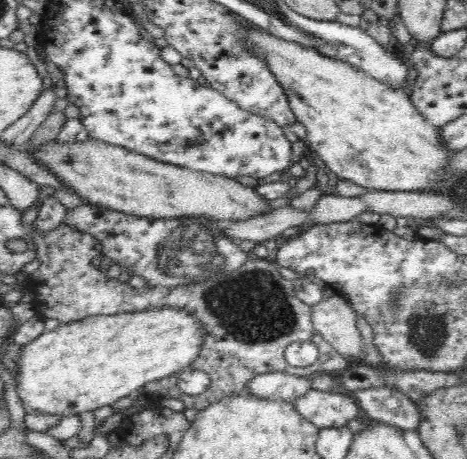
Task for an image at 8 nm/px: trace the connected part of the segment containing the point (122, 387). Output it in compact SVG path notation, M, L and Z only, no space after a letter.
M153 308L149 311L137 311L133 313L117 313L117 315L101 315L91 316L81 321L73 321L70 323L62 323L54 331L47 331L37 337L35 341L27 343L21 347L20 358L17 360L17 375L19 386L16 387L17 394L23 402L23 407L27 413L39 411L51 415L61 414L63 416L75 415L83 413L83 411L93 411L100 407L115 404L116 401L125 397L130 397L131 393L135 393L145 385L153 384L153 381L159 381L164 377L169 377L177 371L182 371L187 368L201 353L201 345L205 343L204 326L199 323L199 319L193 319L193 313L189 313L181 308Z

